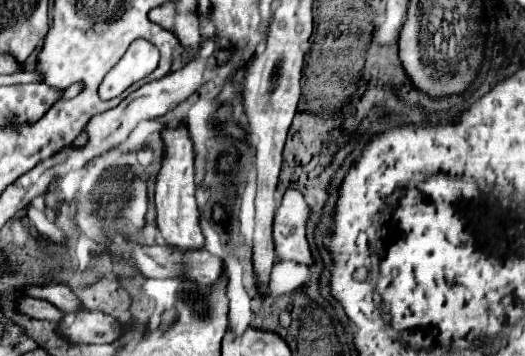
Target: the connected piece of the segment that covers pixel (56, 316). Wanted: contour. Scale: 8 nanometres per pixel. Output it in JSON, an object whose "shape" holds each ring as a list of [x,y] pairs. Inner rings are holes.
{"shape":[[[20,297],[16,299],[16,309],[32,319],[52,319],[52,321],[60,321],[64,317],[64,313],[60,309],[56,309],[52,303],[48,301],[40,301],[40,299],[32,299],[32,297]]]}

